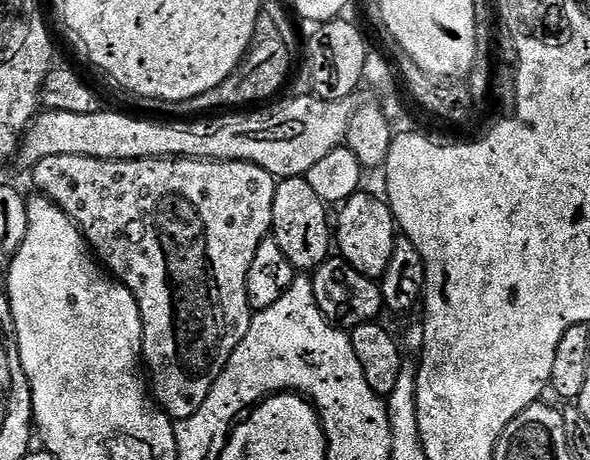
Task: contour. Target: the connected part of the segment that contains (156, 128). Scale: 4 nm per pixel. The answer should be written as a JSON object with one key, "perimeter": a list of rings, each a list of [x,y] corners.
{"perimeter":[[[314,94],[295,96],[292,100],[282,100],[268,103],[266,106],[256,107],[254,110],[231,110],[226,114],[212,115],[210,118],[172,120],[170,124],[163,124],[160,120],[144,120],[134,114],[128,114],[126,111],[123,113],[100,110],[98,112],[90,112],[89,114],[69,114],[68,112],[48,112],[43,110],[36,115],[35,119],[28,126],[27,131],[23,134],[18,149],[17,164],[19,162],[21,167],[31,170],[45,158],[53,158],[61,154],[73,154],[81,158],[97,158],[98,160],[161,160],[164,158],[182,158],[185,160],[240,160],[241,162],[249,162],[250,164],[261,166],[261,170],[265,170],[268,174],[276,178],[286,178],[288,176],[306,177],[307,172],[313,170],[313,166],[317,166],[317,162],[321,162],[321,158],[325,158],[325,154],[329,154],[333,149],[340,147],[346,141],[349,122],[353,118],[357,104],[354,99],[321,100]]]}

